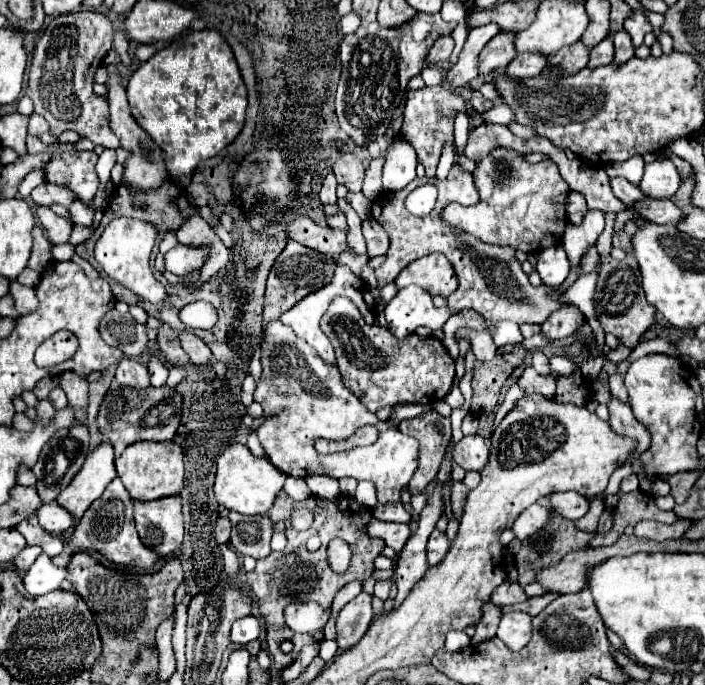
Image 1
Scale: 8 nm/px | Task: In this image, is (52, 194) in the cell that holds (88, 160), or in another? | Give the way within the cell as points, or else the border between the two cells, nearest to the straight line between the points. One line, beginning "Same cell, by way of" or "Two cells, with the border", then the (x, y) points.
Two cells, with the border (46, 181), (68, 188), (70, 191), (73, 191), (78, 196), (78, 199)

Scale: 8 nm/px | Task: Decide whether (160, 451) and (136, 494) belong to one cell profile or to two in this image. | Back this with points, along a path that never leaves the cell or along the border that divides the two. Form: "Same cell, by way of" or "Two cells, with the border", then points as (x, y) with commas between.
Same cell, by way of (149, 471)

